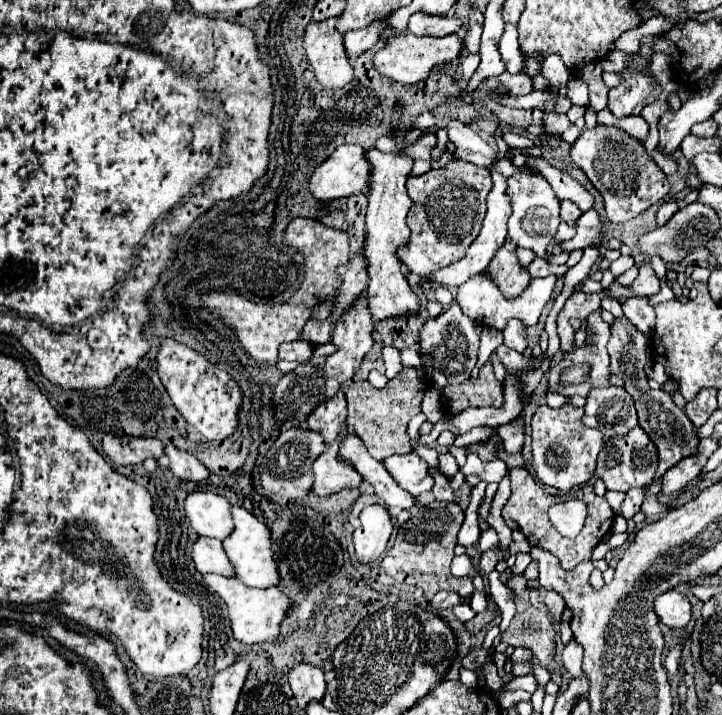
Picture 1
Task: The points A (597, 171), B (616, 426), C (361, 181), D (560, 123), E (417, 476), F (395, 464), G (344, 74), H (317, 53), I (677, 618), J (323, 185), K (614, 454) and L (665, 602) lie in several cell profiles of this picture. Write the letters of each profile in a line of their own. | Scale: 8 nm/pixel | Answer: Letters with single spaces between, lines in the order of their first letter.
A
B
C J
D
E F
G H
I L
K

